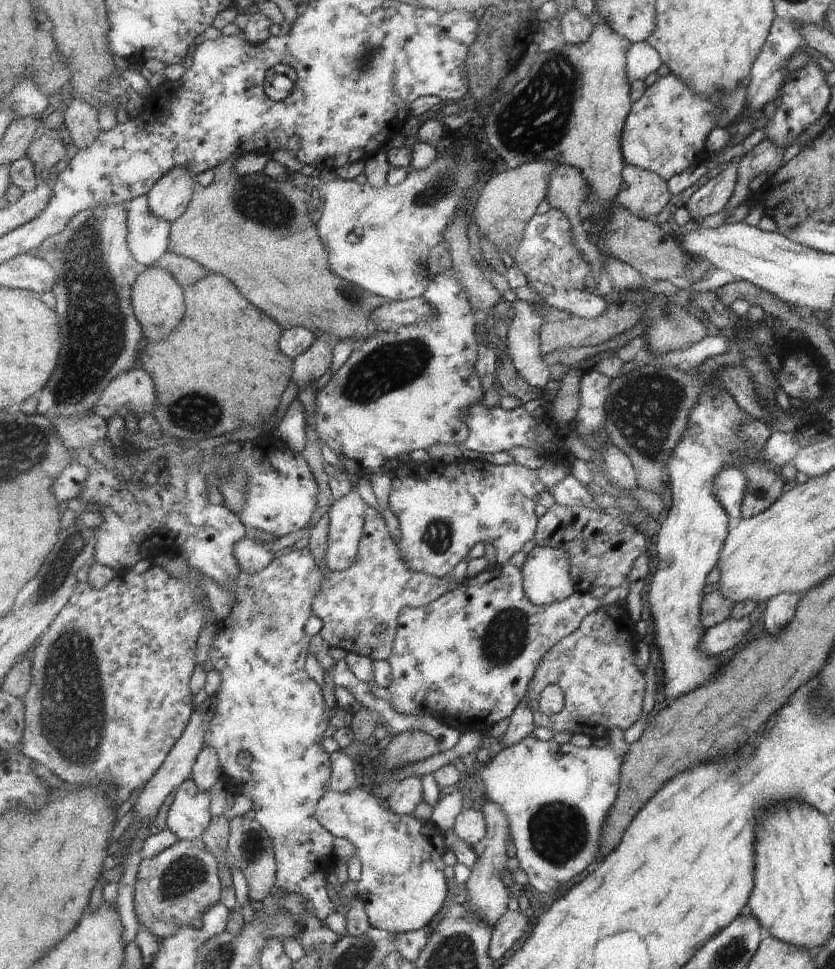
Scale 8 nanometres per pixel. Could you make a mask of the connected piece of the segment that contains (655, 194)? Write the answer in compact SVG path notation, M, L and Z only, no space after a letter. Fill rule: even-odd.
M626 165L623 171L624 185L618 202L639 218L657 216L665 210L671 200L668 181L656 172Z

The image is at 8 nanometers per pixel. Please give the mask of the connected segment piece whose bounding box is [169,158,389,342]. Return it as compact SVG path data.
M232 158L225 161L223 166L215 170L215 183L207 187L199 185L190 204L187 212L178 220L173 222L172 235L170 238L169 251L180 254L181 256L190 258L200 265L203 265L210 273L227 276L231 282L235 282L235 286L239 286L239 292L249 300L255 302L255 306L259 306L263 312L271 314L271 318L275 318L283 328L307 327L308 329L316 328L321 334L326 333L336 341L344 341L351 339L353 341L363 341L365 339L375 336L379 330L385 328L378 328L372 319L372 315L378 310L380 306L389 303L389 300L383 298L381 295L374 295L365 289L357 289L351 281L347 282L343 277L335 274L330 267L330 254L324 245L323 238L318 233L318 223L313 222L313 216L309 212L309 202L311 202L311 195L307 194L305 190L297 187L292 187L289 183L278 183L268 178L259 175L253 176L235 176L232 169Z

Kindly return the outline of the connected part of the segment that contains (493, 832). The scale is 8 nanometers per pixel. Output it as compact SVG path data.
M485 798L485 800L486 803L484 807L481 807L481 810L484 812L488 826L487 836L481 842L472 846L477 860L465 884L470 894L470 903L474 908L474 913L493 927L497 924L497 920L503 918L503 915L507 912L507 904L509 904L509 898L511 898L512 890L506 885L502 874L506 869L507 844L509 844L512 832L503 807L489 798Z

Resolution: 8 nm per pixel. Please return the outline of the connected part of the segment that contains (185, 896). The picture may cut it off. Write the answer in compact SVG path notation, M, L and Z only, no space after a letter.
M202 839L179 840L154 857L142 858L136 874L133 899L138 923L147 930L151 930L160 942L174 937L180 927L202 927L204 914L221 902L223 888L221 888L221 880L219 880L217 870L219 870L217 857L205 848L205 842Z

